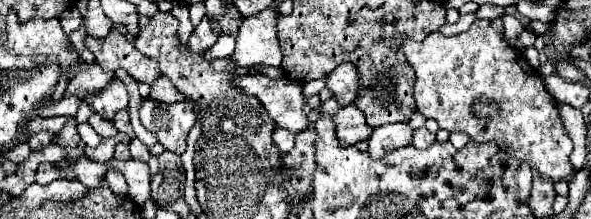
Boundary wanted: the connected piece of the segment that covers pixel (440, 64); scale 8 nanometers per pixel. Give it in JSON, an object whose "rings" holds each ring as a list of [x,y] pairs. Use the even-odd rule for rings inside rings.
{"rings":[[[475,19],[473,25],[455,37],[445,37],[441,33],[431,33],[427,35],[421,43],[413,39],[405,39],[401,43],[401,49],[405,53],[407,63],[415,69],[415,101],[417,109],[425,115],[431,117],[439,123],[441,129],[447,129],[449,133],[453,131],[463,131],[467,133],[473,141],[477,143],[487,143],[495,141],[505,145],[511,155],[525,159],[531,169],[537,169],[541,177],[561,181],[565,177],[575,175],[575,169],[571,167],[571,153],[573,153],[573,143],[567,135],[567,129],[563,127],[563,121],[559,119],[559,111],[555,107],[555,99],[547,93],[543,87],[541,75],[529,67],[525,61],[523,53],[503,39],[503,21],[497,19]],[[487,97],[493,99],[499,107],[495,117],[477,117],[473,115],[473,101]]]}

